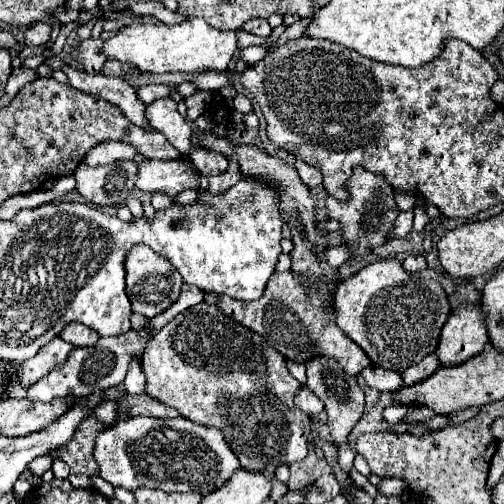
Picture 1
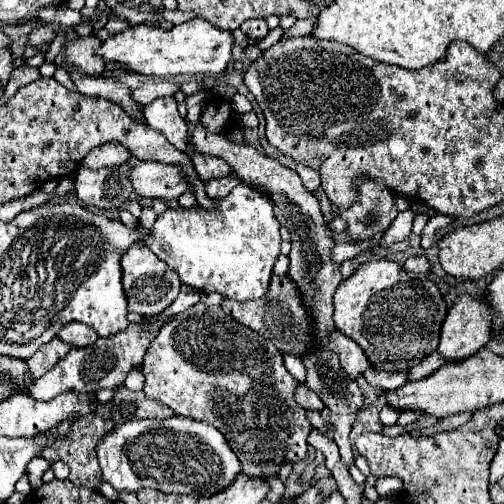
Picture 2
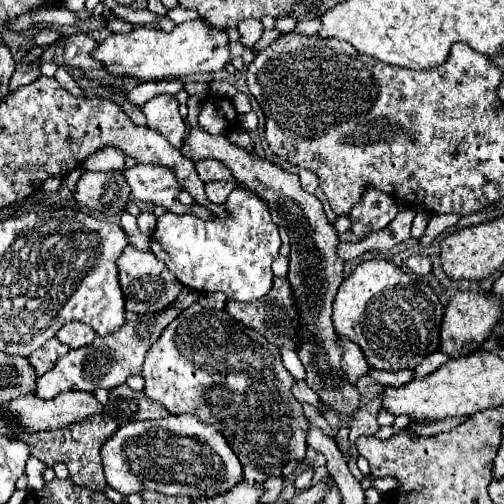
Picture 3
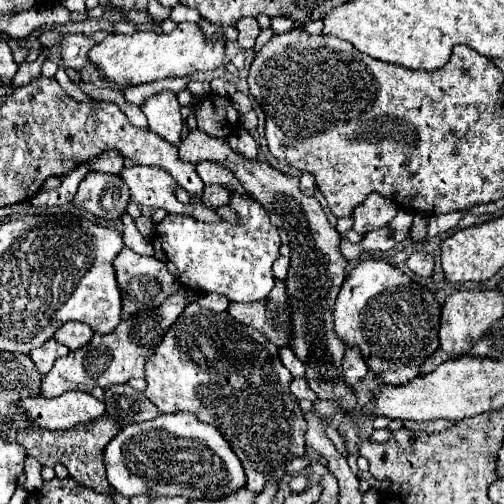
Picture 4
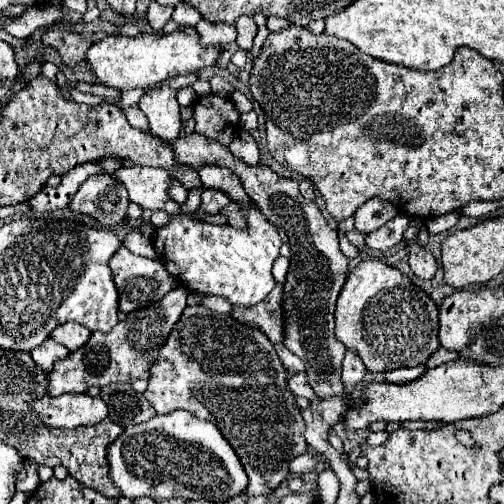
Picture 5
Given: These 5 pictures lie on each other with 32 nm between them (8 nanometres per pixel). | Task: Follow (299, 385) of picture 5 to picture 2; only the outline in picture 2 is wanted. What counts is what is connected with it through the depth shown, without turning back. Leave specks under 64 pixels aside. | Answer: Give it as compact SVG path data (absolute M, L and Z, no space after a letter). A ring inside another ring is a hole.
M300 384L300 386L296 388L294 400L296 400L304 410L314 410L314 412L322 412L322 410L324 410L322 400L320 400L312 390L308 390L306 384Z

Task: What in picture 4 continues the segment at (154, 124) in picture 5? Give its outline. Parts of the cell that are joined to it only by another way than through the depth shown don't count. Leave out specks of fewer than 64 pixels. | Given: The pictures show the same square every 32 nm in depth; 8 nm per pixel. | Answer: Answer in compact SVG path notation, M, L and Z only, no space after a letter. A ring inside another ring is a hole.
M160 92L156 96L150 96L140 108L146 114L148 128L152 132L162 136L170 144L180 144L184 120L180 116L180 104L176 100L176 94Z

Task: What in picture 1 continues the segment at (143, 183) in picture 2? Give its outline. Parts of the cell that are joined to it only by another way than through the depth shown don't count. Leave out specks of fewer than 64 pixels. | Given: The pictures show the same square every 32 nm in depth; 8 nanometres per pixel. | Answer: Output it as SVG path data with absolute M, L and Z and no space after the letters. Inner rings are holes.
M148 160L138 166L136 186L144 192L166 192L176 196L184 188L198 188L200 172L190 160Z

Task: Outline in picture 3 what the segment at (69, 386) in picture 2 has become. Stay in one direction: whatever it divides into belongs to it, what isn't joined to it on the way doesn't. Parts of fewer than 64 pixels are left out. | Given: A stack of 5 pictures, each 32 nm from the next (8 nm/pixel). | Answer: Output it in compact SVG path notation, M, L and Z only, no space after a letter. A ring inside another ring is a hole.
M168 306L166 310L156 312L156 314L142 314L138 320L126 322L126 326L122 326L118 332L108 334L108 336L96 336L96 340L90 346L70 350L66 356L62 356L56 362L56 366L50 372L46 372L44 376L40 376L36 380L34 396L42 398L42 400L50 400L66 390L94 392L96 388L110 390L110 388L124 384L130 374L142 372L142 362L144 362L146 350L156 342L162 328L168 326L176 318L176 314L178 312L172 306Z

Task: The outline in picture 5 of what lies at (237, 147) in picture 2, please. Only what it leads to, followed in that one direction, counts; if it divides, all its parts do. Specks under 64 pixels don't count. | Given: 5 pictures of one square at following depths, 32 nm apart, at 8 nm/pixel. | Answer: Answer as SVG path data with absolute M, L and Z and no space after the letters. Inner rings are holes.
M198 132L180 136L170 146L176 150L176 160L180 164L188 164L192 168L200 168L202 164L216 164L236 172L242 180L244 190L268 216L268 220L278 228L284 228L284 232L288 234L288 244L292 248L290 270L284 282L284 346L300 356L300 360L306 364L308 384L318 398L344 396L344 384L340 376L346 348L334 336L334 304L346 280L348 258L338 248L338 232L328 226L318 204L314 200L306 200L300 194L296 180L282 178L270 166L250 166L244 160L236 158L228 148L224 148L224 144L216 144L216 140L204 140L204 136L198 136Z

